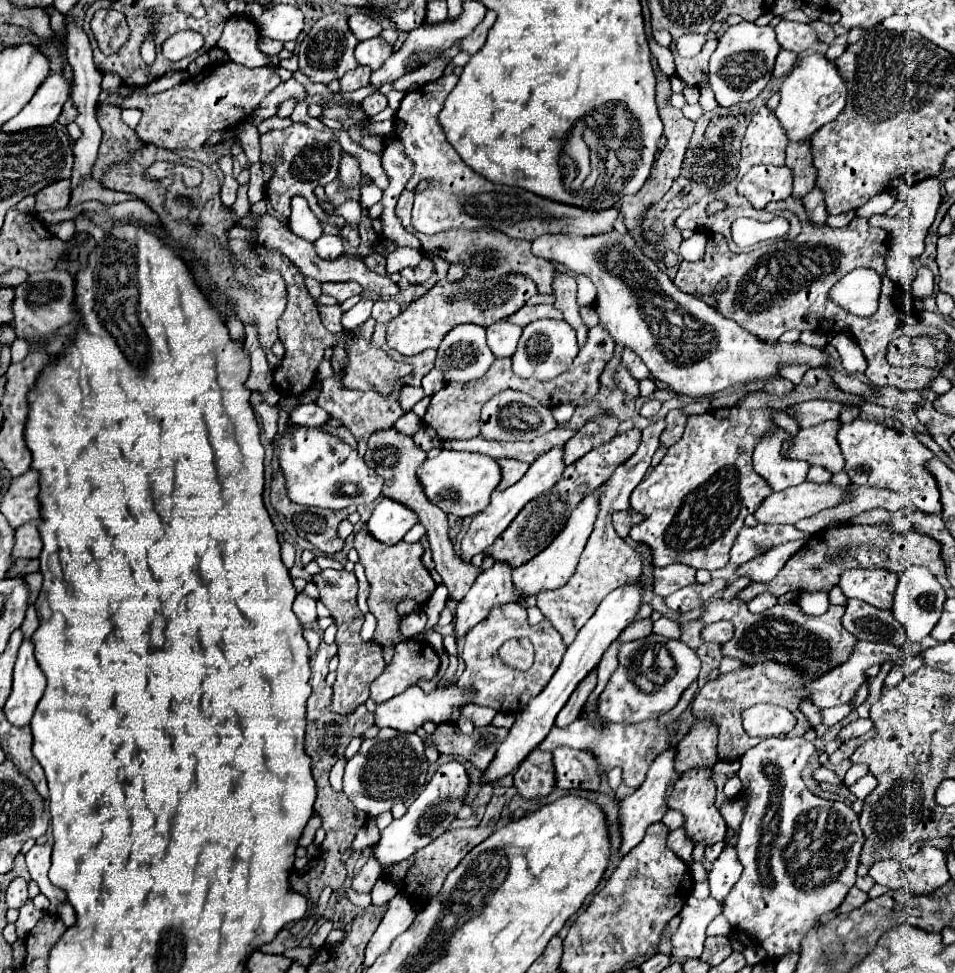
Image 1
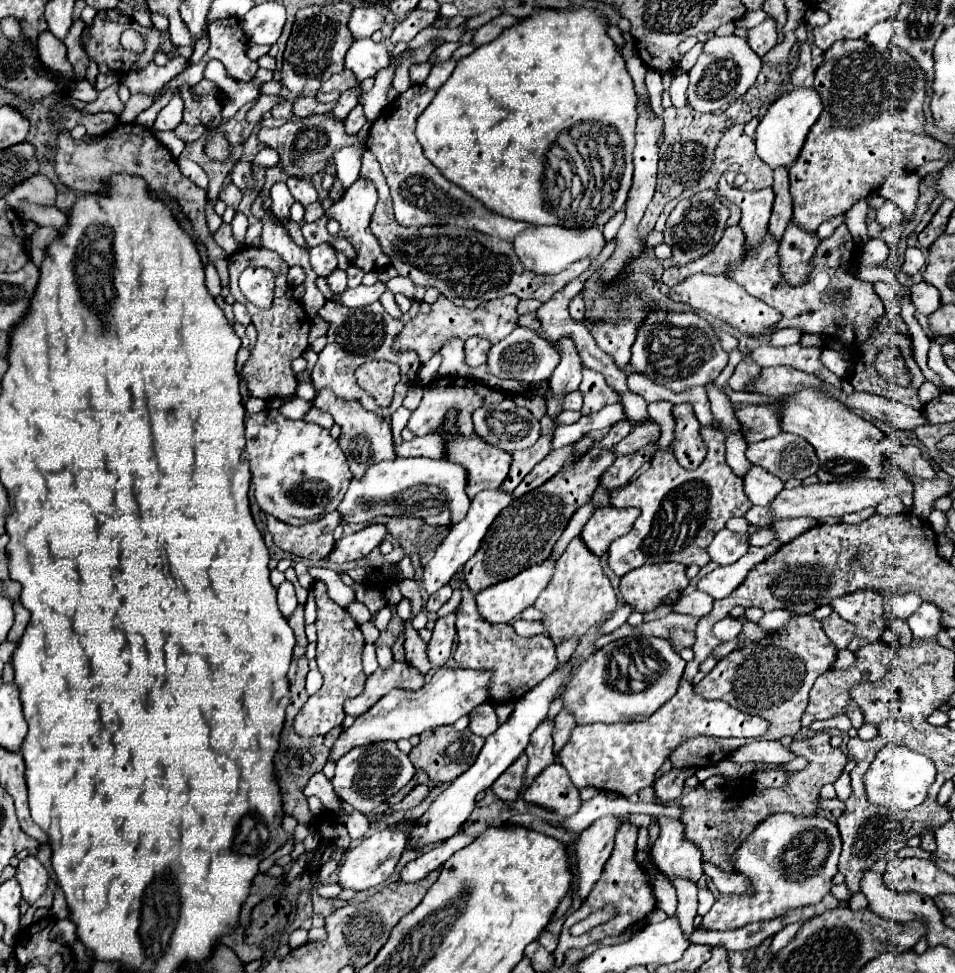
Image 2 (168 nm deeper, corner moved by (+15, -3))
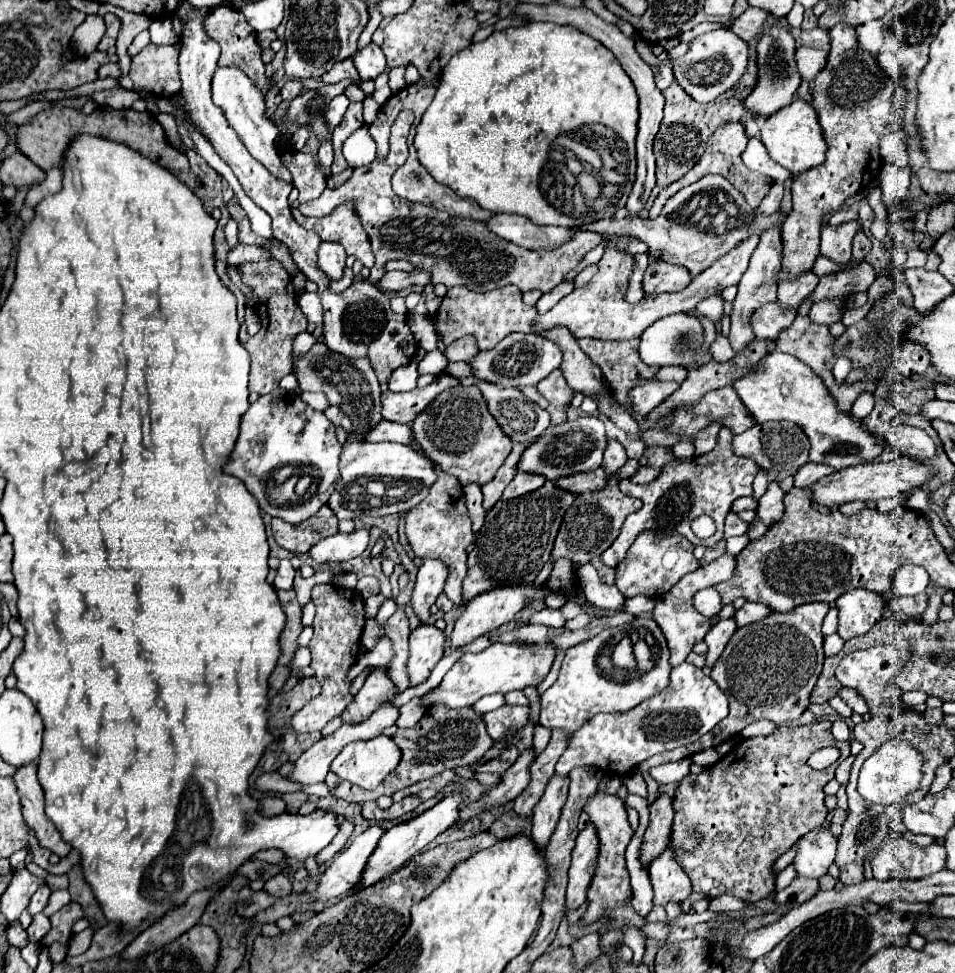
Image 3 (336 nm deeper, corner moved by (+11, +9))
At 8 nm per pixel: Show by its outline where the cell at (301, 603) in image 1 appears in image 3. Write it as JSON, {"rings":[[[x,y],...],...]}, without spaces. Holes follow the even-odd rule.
{"rings":[[[288,558],[280,560],[274,586],[276,586],[278,590],[292,590],[292,588],[294,588],[294,568],[292,568],[292,564],[290,564]]]}

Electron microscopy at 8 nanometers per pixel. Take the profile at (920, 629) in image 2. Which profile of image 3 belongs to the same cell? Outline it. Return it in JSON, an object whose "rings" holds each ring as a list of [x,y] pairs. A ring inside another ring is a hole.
{"rings":[[[920,594],[920,596],[912,596],[912,598],[894,598],[888,608],[892,612],[900,612],[900,614],[908,614],[912,618],[918,618],[926,612],[926,606],[928,606],[928,594]]]}

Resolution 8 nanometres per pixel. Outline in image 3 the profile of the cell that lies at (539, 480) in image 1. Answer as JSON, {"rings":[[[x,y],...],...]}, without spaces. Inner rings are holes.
{"rings":[[[426,558],[422,562],[412,594],[412,606],[418,618],[424,618],[424,614],[430,612],[430,606],[434,604],[436,596],[442,592],[446,578],[448,578],[448,566],[444,564],[444,560]]]}

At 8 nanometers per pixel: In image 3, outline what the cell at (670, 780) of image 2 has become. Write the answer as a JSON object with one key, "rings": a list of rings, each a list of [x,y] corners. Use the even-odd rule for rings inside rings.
{"rings":[[[660,794],[654,804],[650,804],[650,826],[644,834],[640,860],[642,866],[650,864],[670,842],[672,832],[672,820],[674,820],[674,808],[672,798],[668,794]]]}

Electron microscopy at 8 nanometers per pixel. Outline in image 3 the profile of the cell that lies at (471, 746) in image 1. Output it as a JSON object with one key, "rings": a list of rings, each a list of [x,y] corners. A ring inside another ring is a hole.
{"rings":[[[444,706],[428,710],[422,716],[418,728],[410,730],[410,734],[408,734],[408,730],[398,730],[394,734],[394,740],[402,750],[402,760],[400,760],[400,766],[396,768],[396,772],[392,772],[392,776],[388,776],[388,780],[384,780],[384,784],[380,784],[380,788],[368,792],[368,790],[356,788],[354,784],[340,780],[336,774],[330,772],[326,776],[326,784],[332,792],[332,796],[342,798],[346,802],[360,802],[360,804],[378,800],[380,796],[392,796],[394,792],[398,792],[406,786],[412,786],[414,782],[432,778],[444,770],[452,770],[456,766],[470,766],[492,746],[492,738],[488,736],[482,718],[446,718]]]}

